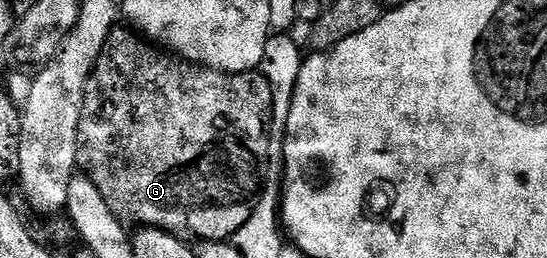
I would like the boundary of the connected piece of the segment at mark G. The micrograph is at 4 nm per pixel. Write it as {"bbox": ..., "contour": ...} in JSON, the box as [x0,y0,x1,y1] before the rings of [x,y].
{"bbox":[78,28,286,242],"contour":[[[117,28],[106,40],[104,51],[92,69],[92,77],[84,93],[84,107],[78,124],[78,166],[102,192],[102,200],[110,204],[110,212],[128,228],[165,230],[181,240],[196,242],[226,242],[235,239],[236,233],[254,216],[255,209],[264,199],[267,189],[282,186],[284,173],[284,143],[286,141],[286,114],[276,103],[278,91],[264,72],[224,74],[209,66],[197,66],[183,58],[165,52],[159,45],[141,36],[135,29]]]}

